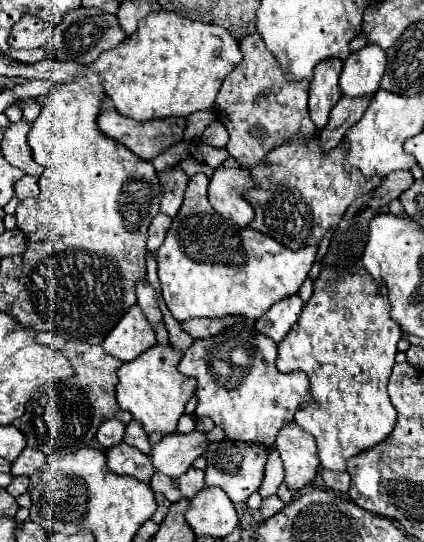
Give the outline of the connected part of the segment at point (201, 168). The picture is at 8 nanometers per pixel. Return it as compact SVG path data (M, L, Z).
M187 158L187 160L183 160L179 166L181 166L189 176L195 176L195 174L203 172L207 178L211 178L211 176L213 176L213 172L215 172L211 166L203 164L203 162L197 162L195 158Z

